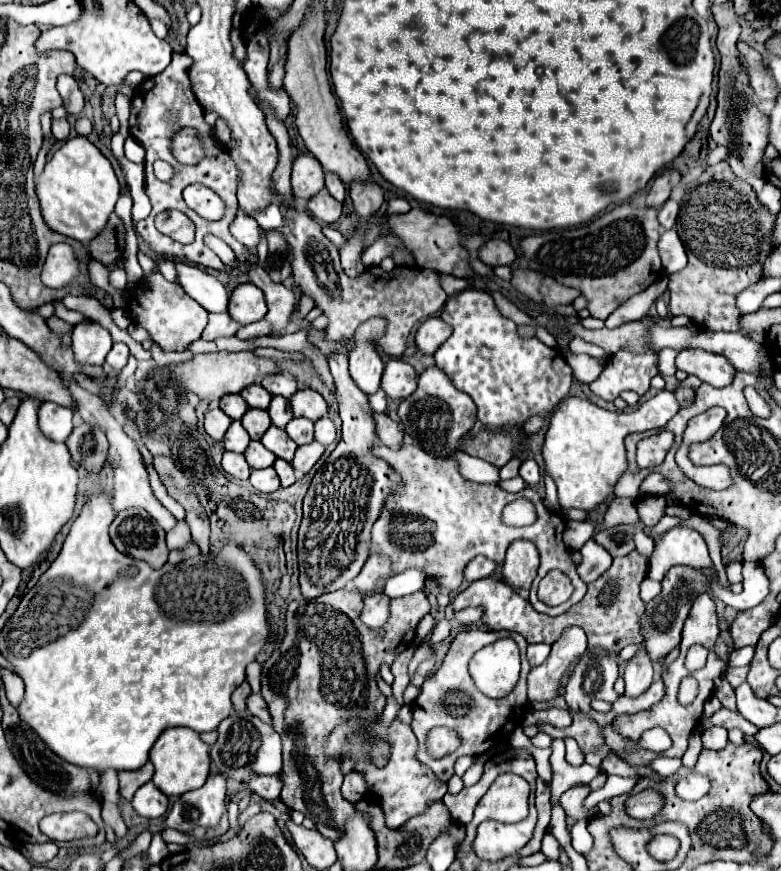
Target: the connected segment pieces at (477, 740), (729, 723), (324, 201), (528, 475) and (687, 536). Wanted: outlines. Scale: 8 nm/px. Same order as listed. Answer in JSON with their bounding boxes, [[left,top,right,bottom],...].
[[414,628,530,782],[702,708,758,736],[306,190,342,224],[520,458,542,486],[648,528,712,580]]

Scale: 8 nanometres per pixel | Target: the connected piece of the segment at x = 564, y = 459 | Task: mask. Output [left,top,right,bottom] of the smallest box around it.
[542,390,680,512]

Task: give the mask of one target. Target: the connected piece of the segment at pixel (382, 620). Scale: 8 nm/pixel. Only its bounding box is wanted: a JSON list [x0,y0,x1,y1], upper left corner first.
[362,594,390,628]

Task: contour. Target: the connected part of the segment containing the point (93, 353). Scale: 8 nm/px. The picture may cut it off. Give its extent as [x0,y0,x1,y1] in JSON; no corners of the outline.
[72,320,112,366]

